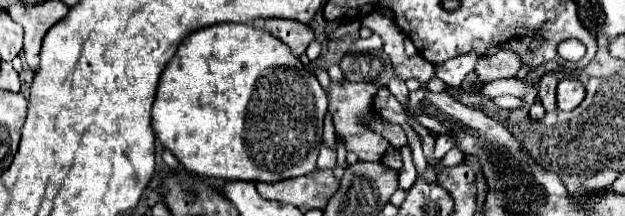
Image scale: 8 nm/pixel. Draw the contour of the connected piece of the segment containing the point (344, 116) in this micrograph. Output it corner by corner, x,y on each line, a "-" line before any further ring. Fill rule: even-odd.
331,83
331,91
329,91
329,113
333,117
333,125
337,135
341,135
345,139
345,147
347,151
357,153
359,161
381,161
385,155
385,149
389,147
389,141
383,139
381,135
373,133
371,129
367,129
359,117
365,117
367,113
371,113
371,105
373,105
373,95
377,93
381,85
373,85
373,83

